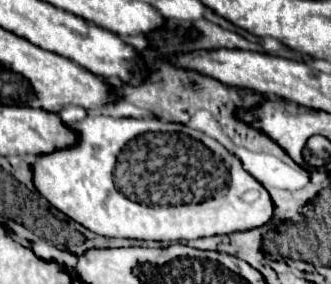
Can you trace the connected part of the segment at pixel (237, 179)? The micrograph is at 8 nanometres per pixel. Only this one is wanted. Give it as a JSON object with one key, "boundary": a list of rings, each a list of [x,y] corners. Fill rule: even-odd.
{"boundary":[[[93,115],[93,117],[85,117],[83,121],[75,121],[69,125],[69,129],[73,129],[77,133],[77,143],[67,147],[67,149],[57,149],[53,153],[43,153],[37,155],[37,161],[31,163],[31,173],[33,173],[33,185],[35,189],[63,215],[67,215],[69,219],[77,221],[79,225],[83,225],[85,229],[103,235],[103,237],[129,237],[129,239],[151,239],[151,241],[181,241],[181,239],[199,239],[199,237],[211,237],[211,235],[223,235],[223,233],[233,233],[233,231],[245,231],[245,229],[253,229],[253,227],[261,227],[265,225],[271,215],[273,215],[273,201],[269,197],[269,193],[261,187],[259,181],[255,181],[239,163],[239,159],[227,151],[219,141],[207,137],[201,131],[191,131],[185,125],[181,127],[179,123],[163,123],[159,119],[133,119],[133,117],[105,117],[105,115]],[[189,173],[201,173],[203,177],[189,177]],[[197,197],[211,197],[209,201],[203,203],[193,203],[193,205],[183,205],[183,201],[199,201]]]}

